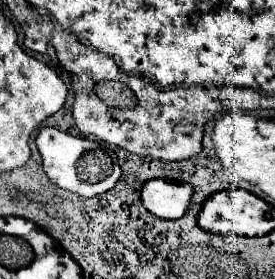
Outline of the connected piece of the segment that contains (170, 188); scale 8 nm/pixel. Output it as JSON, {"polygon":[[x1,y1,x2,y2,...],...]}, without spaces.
{"polygon":[[152,179,144,183,142,203,160,219,180,219,192,203,194,187,188,183,176,183,166,179]]}

